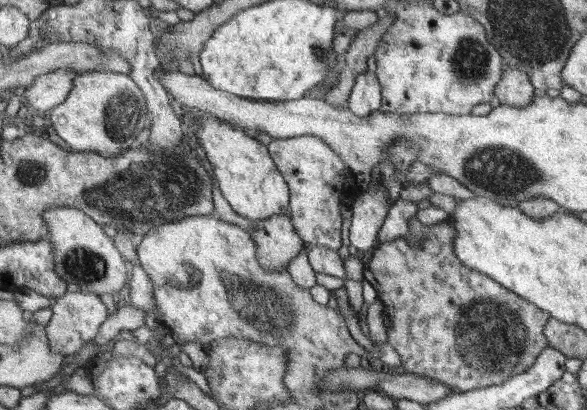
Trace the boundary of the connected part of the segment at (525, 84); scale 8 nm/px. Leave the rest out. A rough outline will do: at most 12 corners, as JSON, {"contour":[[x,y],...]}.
{"contour":[[504,67],[494,94],[522,108],[535,86],[524,71]]}

